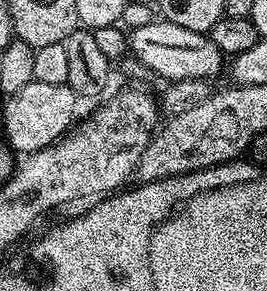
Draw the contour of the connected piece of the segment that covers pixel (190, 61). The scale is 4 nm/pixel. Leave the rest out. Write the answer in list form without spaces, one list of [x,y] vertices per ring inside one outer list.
[[[155,17],[152,23],[143,23],[140,27],[135,27],[129,31],[129,51],[130,54],[152,71],[155,77],[165,79],[164,81],[174,81],[181,79],[210,80],[210,75],[215,75],[219,70],[224,70],[225,57],[213,45],[210,34],[193,29],[181,29],[181,25],[173,25],[169,20],[162,17]]]

